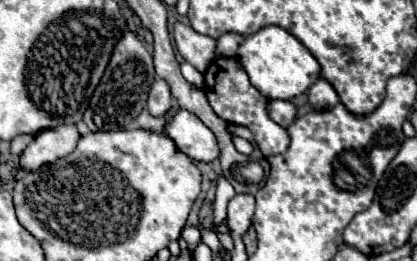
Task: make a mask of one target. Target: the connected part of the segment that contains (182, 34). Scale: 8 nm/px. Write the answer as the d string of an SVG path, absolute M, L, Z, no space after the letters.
M175 23L173 37L175 37L177 49L183 55L183 59L189 61L197 71L203 73L209 67L209 63L215 59L217 39L197 33L191 25Z

